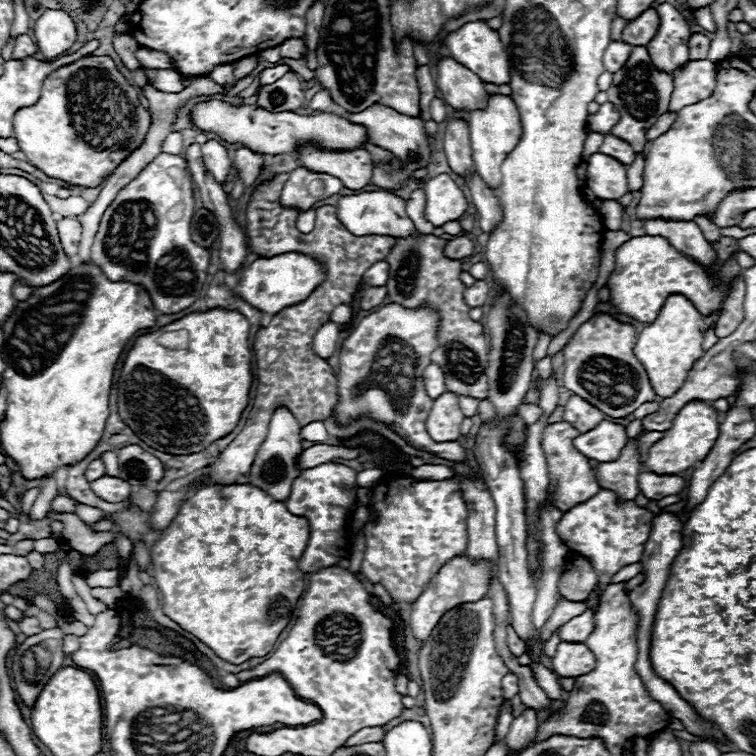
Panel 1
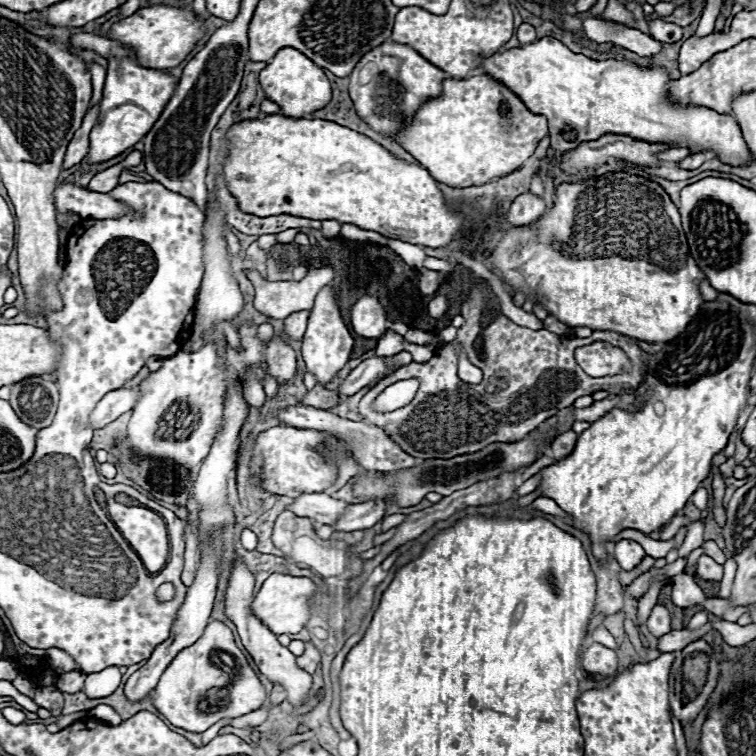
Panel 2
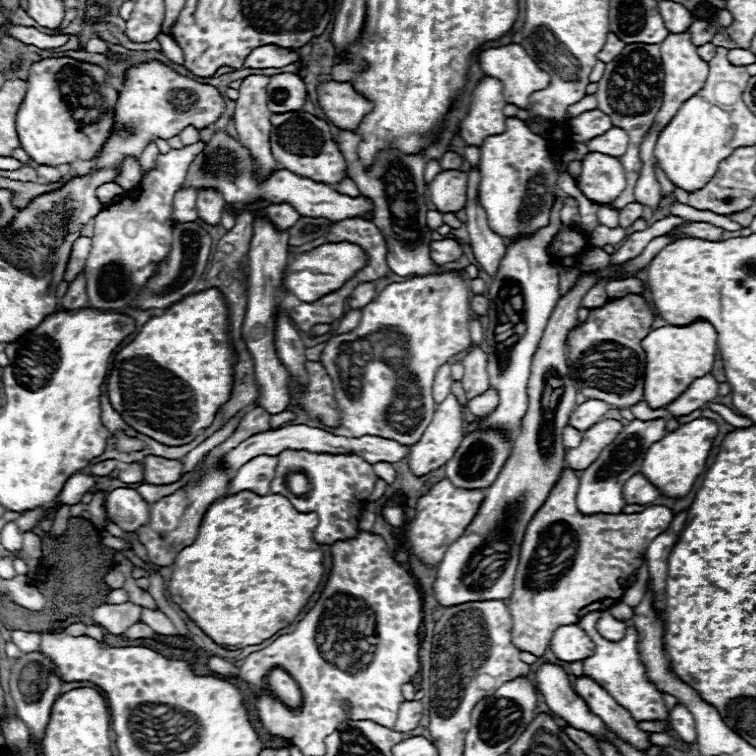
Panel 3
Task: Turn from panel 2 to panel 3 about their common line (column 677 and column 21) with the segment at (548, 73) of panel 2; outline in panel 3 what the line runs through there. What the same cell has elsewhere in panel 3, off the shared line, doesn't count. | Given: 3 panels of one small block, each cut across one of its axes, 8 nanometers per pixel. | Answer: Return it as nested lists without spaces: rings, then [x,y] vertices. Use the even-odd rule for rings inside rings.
[[[44,58],[40,62],[34,62],[28,70],[24,102],[16,114],[16,130],[20,144],[26,150],[26,154],[38,164],[58,166],[70,164],[78,158],[90,160],[96,156],[96,152],[102,148],[104,140],[112,132],[116,100],[118,90],[112,86],[112,78],[96,64],[78,62],[74,58]]]

